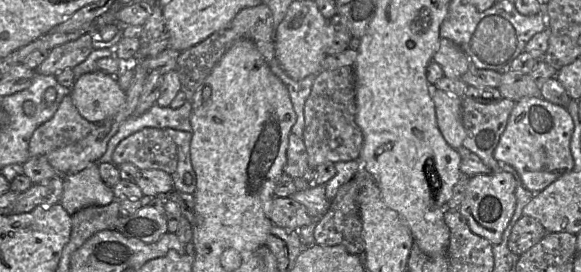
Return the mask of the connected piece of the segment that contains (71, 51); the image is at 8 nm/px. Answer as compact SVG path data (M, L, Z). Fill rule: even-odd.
M86 33L76 40L54 47L48 57L35 69L40 75L56 75L66 68L74 68L93 51L93 34Z

